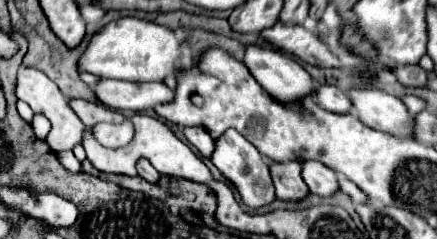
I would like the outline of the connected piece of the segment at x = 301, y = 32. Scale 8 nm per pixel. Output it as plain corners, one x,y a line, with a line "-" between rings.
280,18
268,29
258,33
274,47
316,67
340,67
338,57
320,41
320,37
302,25
282,23

